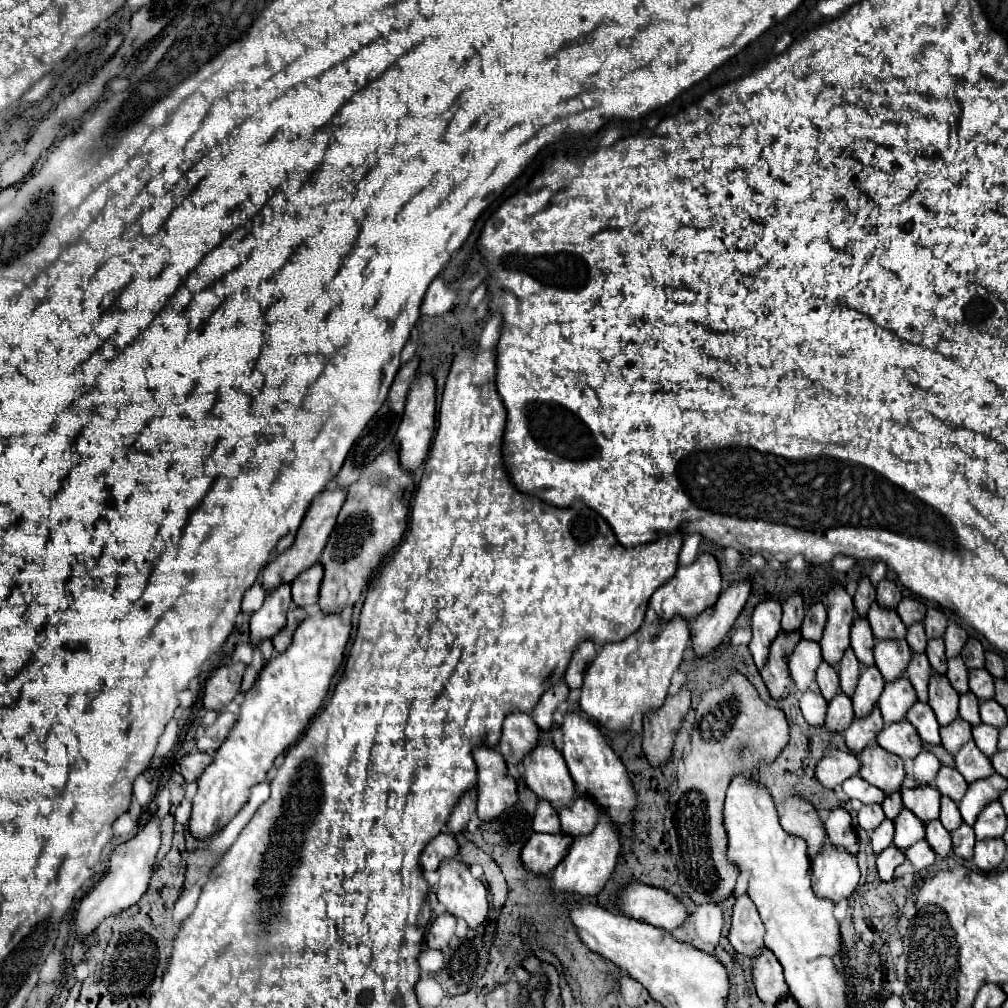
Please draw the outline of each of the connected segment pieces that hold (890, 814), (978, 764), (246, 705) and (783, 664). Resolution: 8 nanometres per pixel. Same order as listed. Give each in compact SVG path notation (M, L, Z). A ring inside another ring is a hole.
M894 792L894 794L886 796L886 800L882 802L882 810L884 810L884 816L888 820L896 820L896 816L902 810L902 796L900 796L900 792Z
M970 740L970 744L966 744L958 752L958 756L954 760L956 760L958 772L966 778L968 784L972 784L976 780L982 780L982 778L988 778L988 776L994 774L994 768L992 768L990 760L978 750L974 740Z
M318 612L298 626L288 650L284 654L276 652L262 668L252 690L244 694L236 726L216 750L212 764L198 778L198 792L192 800L192 816L188 824L190 834L196 840L206 840L222 830L248 802L252 786L266 778L276 756L296 744L328 694L330 680L344 658L348 638L348 620L340 614L322 616L322 612Z
M780 632L774 644L770 646L770 656L766 662L766 668L760 672L762 680L774 700L782 700L790 692L790 674L788 674L788 658L794 650L794 644L798 642L796 634L786 636L786 632Z

